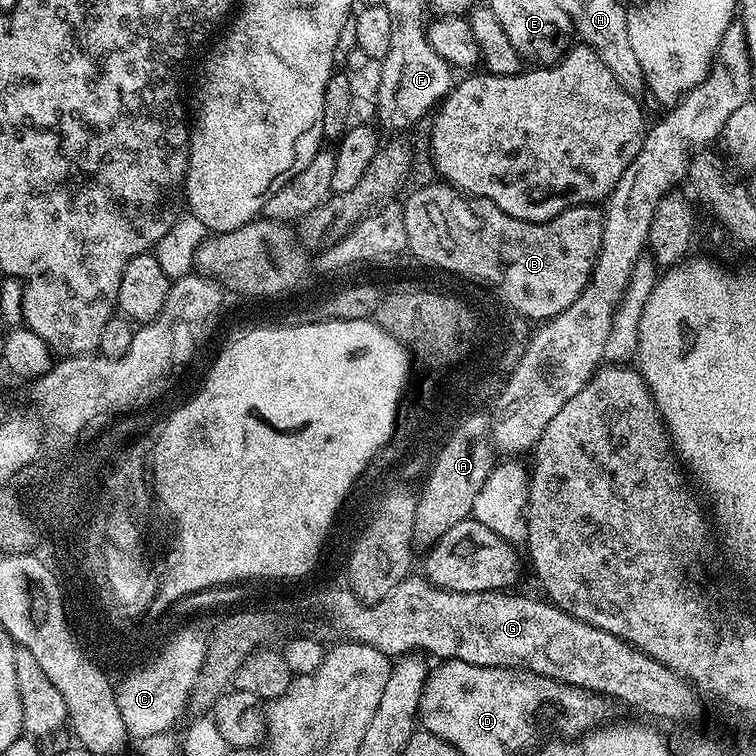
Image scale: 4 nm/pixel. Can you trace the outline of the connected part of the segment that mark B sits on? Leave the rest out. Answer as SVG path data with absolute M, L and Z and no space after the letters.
M447 182L439 183L418 189L402 204L406 218L408 252L416 255L421 265L438 268L487 286L509 304L507 307L513 313L523 316L529 322L553 320L582 294L592 277L592 267L596 264L604 233L604 213L599 207L579 204L576 208L566 209L553 220L535 224L507 216L502 210L498 210L498 206L494 206L494 202L483 200L481 196L467 195Z

